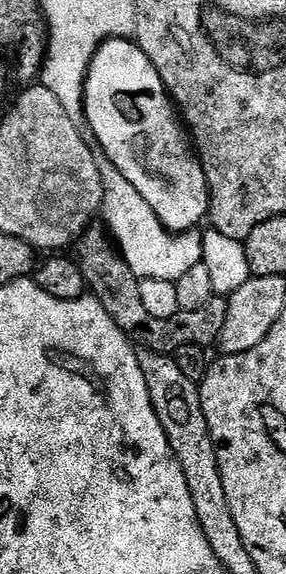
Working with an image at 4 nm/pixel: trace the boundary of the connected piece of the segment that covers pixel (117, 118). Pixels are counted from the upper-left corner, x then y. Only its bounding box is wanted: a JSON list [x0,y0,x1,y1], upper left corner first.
[84,39,210,233]

